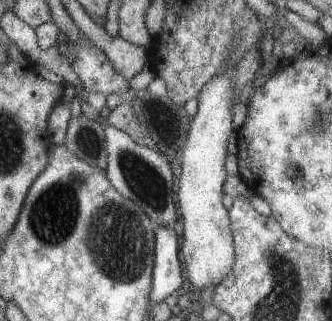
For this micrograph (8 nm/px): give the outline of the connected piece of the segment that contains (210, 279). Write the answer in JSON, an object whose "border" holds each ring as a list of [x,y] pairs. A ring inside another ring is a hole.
{"border":[[[229,63],[225,71],[205,85],[197,95],[197,112],[192,117],[189,131],[184,136],[177,179],[177,203],[183,221],[183,243],[179,247],[183,257],[185,277],[192,289],[203,290],[221,281],[233,265],[233,243],[228,213],[221,203],[226,143],[232,131],[231,79],[236,65]]]}

